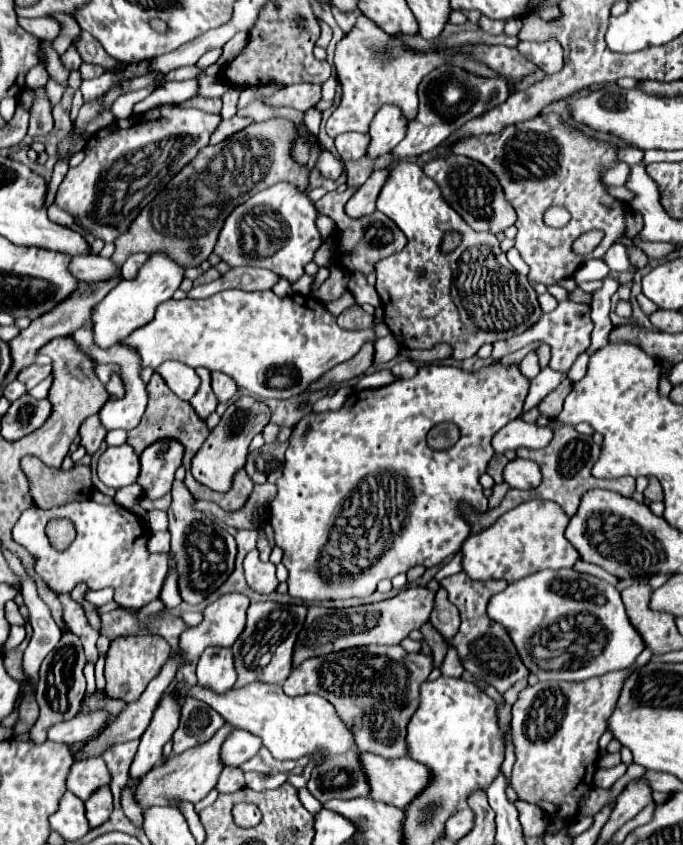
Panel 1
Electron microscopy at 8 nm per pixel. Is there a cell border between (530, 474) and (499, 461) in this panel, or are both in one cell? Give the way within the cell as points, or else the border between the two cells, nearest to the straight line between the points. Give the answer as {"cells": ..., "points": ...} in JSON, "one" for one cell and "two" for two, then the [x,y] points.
{"cells":"two","points":[[504,482],[503,471],[505,470],[505,467],[507,466],[507,463],[509,463],[509,461]]}

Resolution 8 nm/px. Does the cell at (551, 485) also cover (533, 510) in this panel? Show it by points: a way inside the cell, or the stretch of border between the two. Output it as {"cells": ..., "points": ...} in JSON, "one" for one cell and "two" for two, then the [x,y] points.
{"cells":"two","points":[[471,534],[480,533],[484,528],[493,525],[507,511],[531,499],[555,501],[569,514],[570,518]]}

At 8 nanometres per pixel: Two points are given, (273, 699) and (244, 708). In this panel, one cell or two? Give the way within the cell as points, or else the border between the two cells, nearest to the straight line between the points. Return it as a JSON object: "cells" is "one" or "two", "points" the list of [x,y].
{"cells":"one","points":[[258,706]]}

